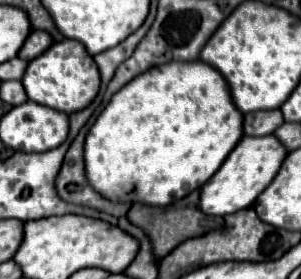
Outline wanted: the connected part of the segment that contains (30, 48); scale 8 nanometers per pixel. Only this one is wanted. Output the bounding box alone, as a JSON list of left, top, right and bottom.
[19,30,51,60]

